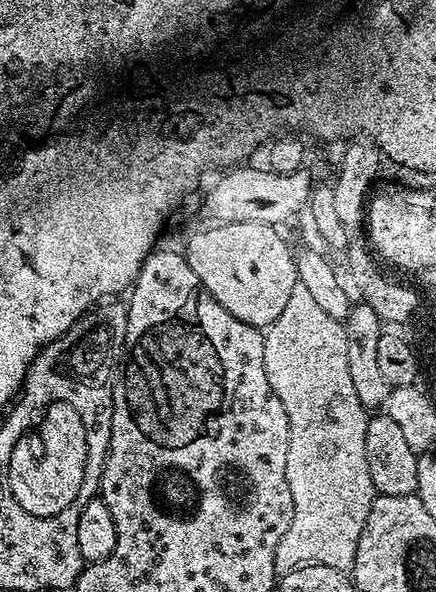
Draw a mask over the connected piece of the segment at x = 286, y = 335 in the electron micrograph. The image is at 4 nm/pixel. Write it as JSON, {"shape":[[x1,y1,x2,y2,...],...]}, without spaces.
{"shape":[[298,284,295,292,291,292,291,300,287,300,287,308,279,312,276,320,264,331,264,336,263,368,267,368,267,380,275,396,279,396,289,421,287,484,293,501,291,528,287,528,283,540,279,540,275,568,278,575,291,572,296,566,326,566,352,571,355,548,375,491,371,472,367,472,367,456,363,452,369,418,359,396,355,396,355,384,351,384,344,325,327,316,307,288]]}

